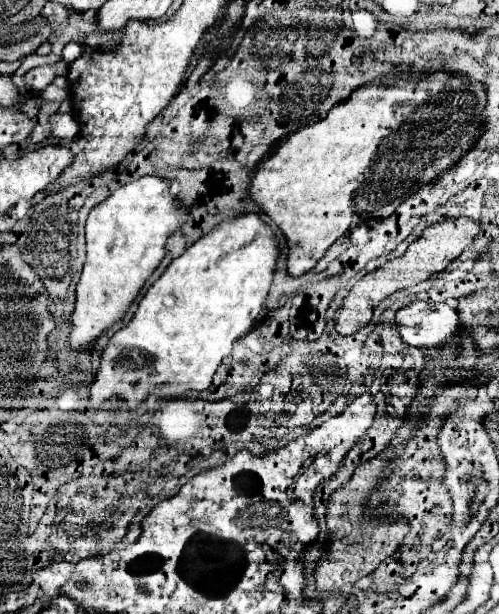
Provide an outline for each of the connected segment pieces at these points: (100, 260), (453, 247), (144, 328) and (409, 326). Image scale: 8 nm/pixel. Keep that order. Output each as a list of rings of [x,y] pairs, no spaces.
[[[142,176],[120,186],[96,204],[86,222],[86,262],[76,288],[76,310],[72,314],[70,342],[74,350],[90,348],[136,298],[140,286],[150,278],[166,256],[168,238],[182,230],[190,206],[174,192],[172,182],[160,176]]]
[[[446,218],[446,220],[440,220],[440,222],[426,226],[424,232],[408,246],[408,250],[400,258],[394,258],[394,260],[386,262],[384,266],[368,272],[364,278],[360,278],[354,284],[354,288],[344,298],[342,308],[336,310],[334,330],[338,334],[348,336],[348,334],[354,334],[356,330],[360,330],[362,326],[366,326],[372,318],[372,310],[378,306],[378,302],[382,298],[394,294],[396,290],[414,286],[414,284],[426,280],[430,274],[444,270],[448,266],[448,262],[454,260],[472,242],[472,238],[478,232],[480,232],[478,224],[472,222],[470,218]]]
[[[246,212],[232,220],[222,220],[186,248],[182,256],[174,258],[138,302],[130,324],[118,330],[102,350],[102,364],[96,372],[96,382],[90,388],[92,408],[100,408],[102,400],[118,396],[128,400],[128,408],[134,410],[150,394],[176,398],[188,390],[210,388],[214,372],[232,350],[232,342],[244,336],[266,310],[266,296],[280,256],[278,244],[280,240],[274,236],[270,226],[264,224],[256,212]]]
[[[416,300],[396,310],[396,330],[408,346],[420,348],[450,342],[458,328],[458,314],[448,304]]]

